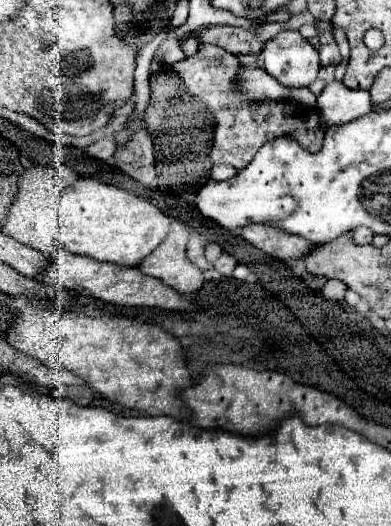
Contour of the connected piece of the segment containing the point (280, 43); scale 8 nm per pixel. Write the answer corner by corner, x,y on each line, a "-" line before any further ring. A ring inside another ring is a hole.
282,30
264,46
266,72
288,88
310,86
318,74
320,58
316,48
298,30

